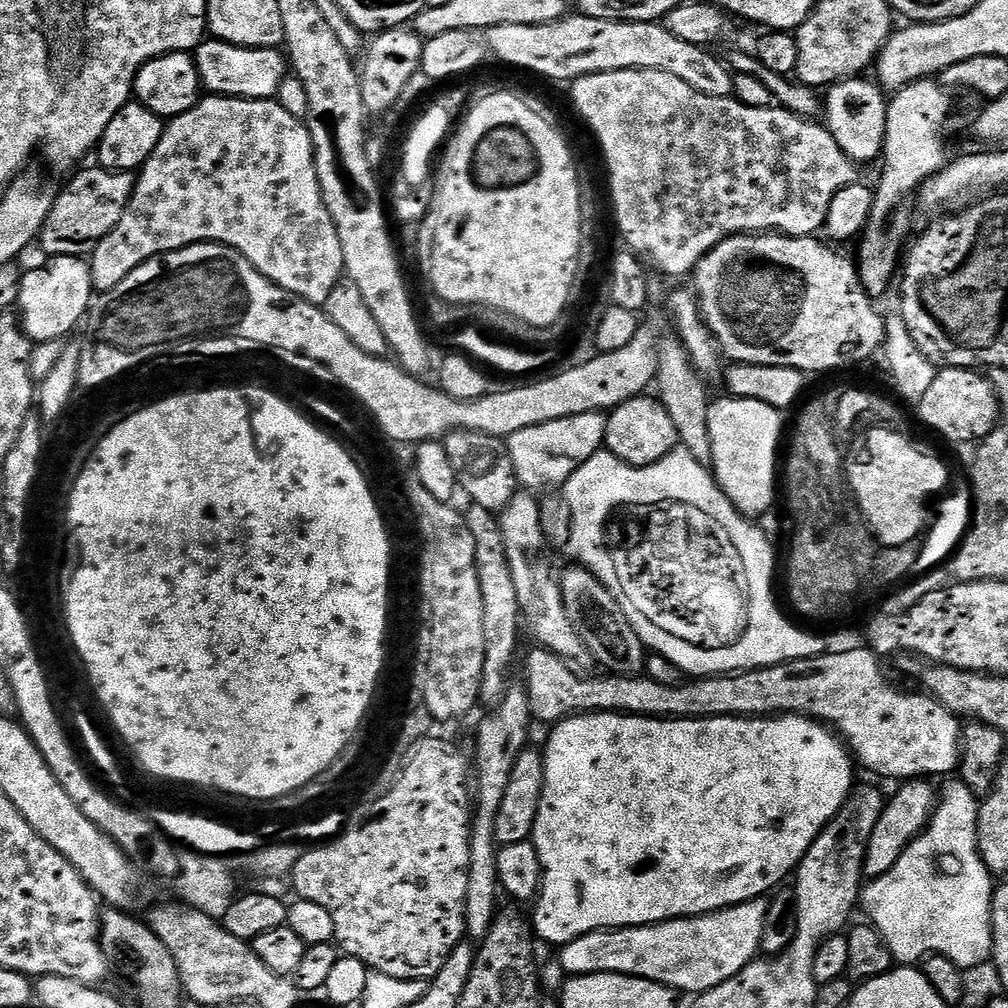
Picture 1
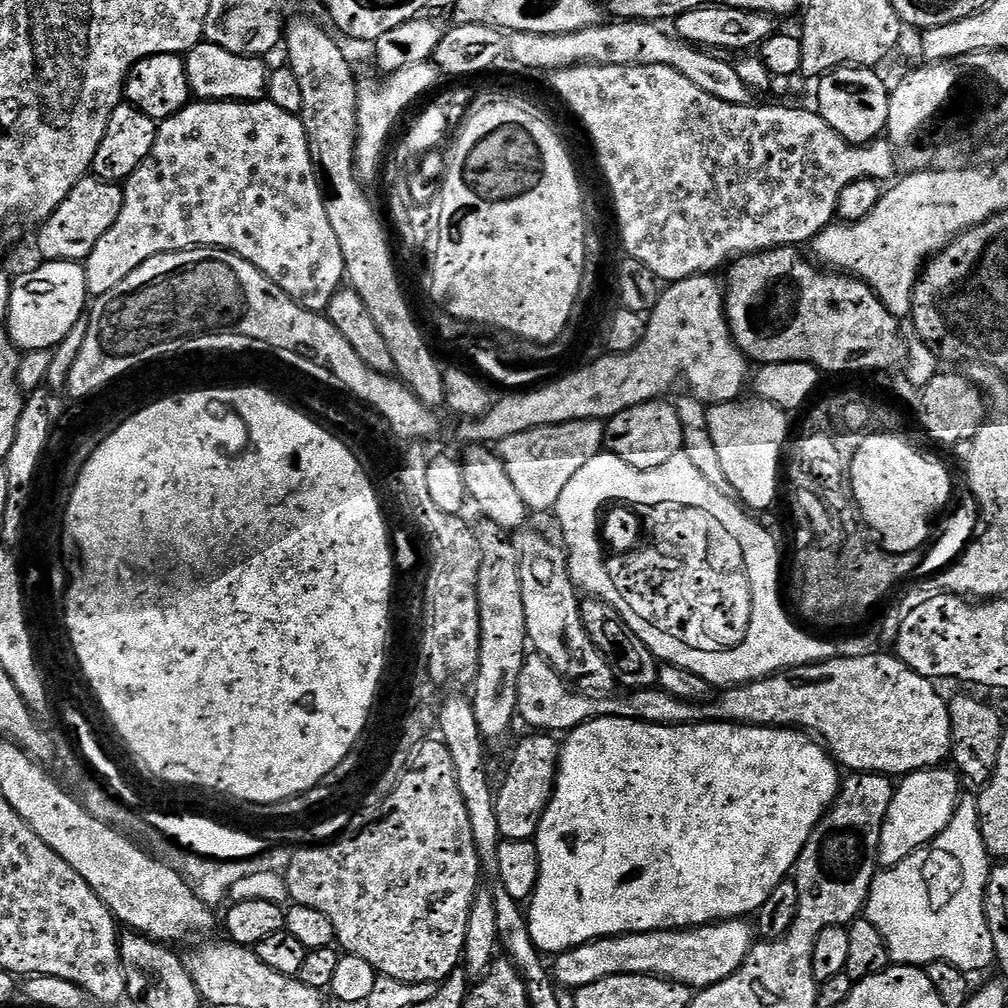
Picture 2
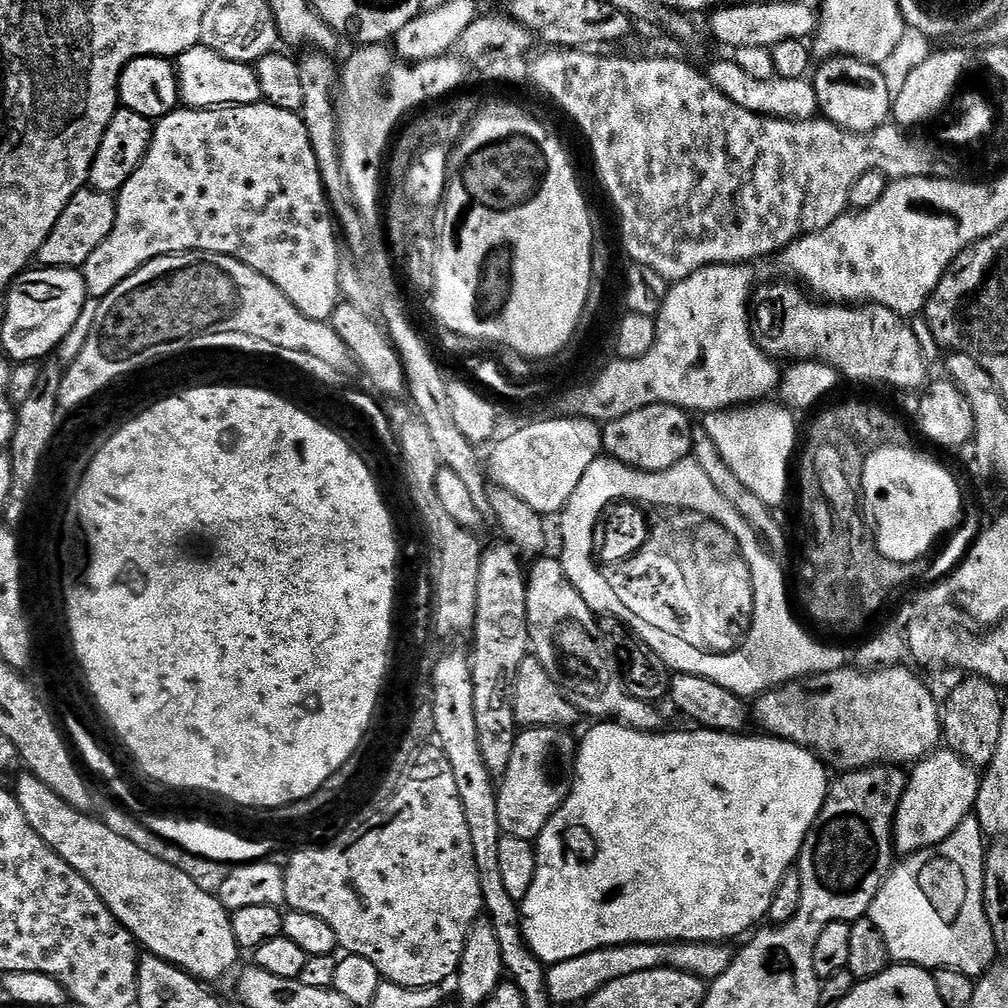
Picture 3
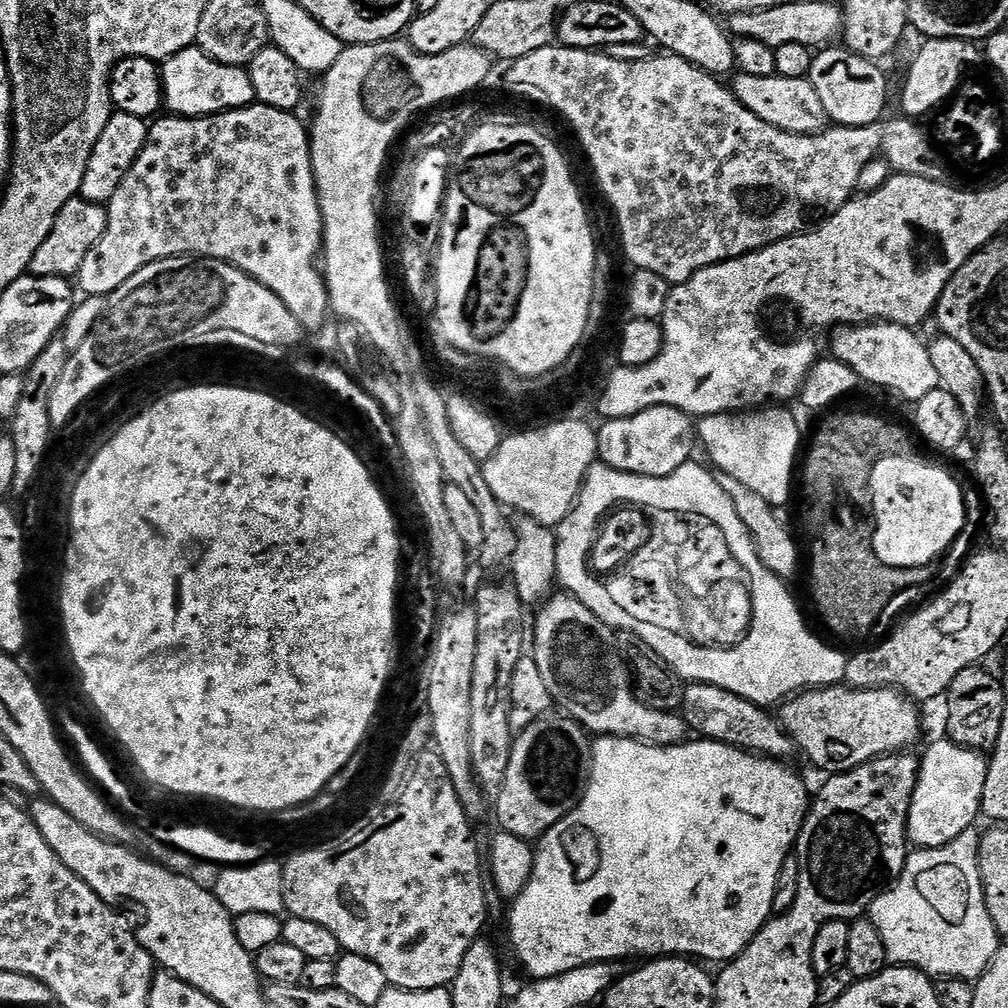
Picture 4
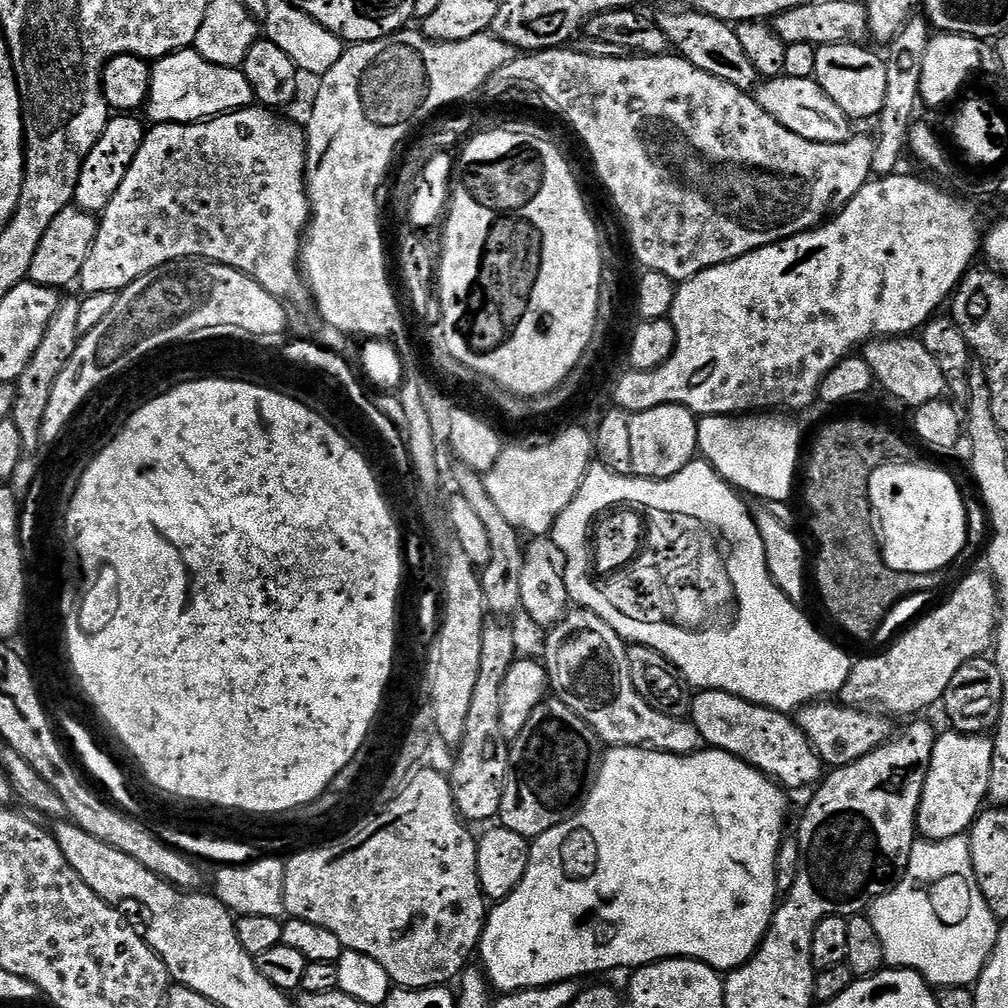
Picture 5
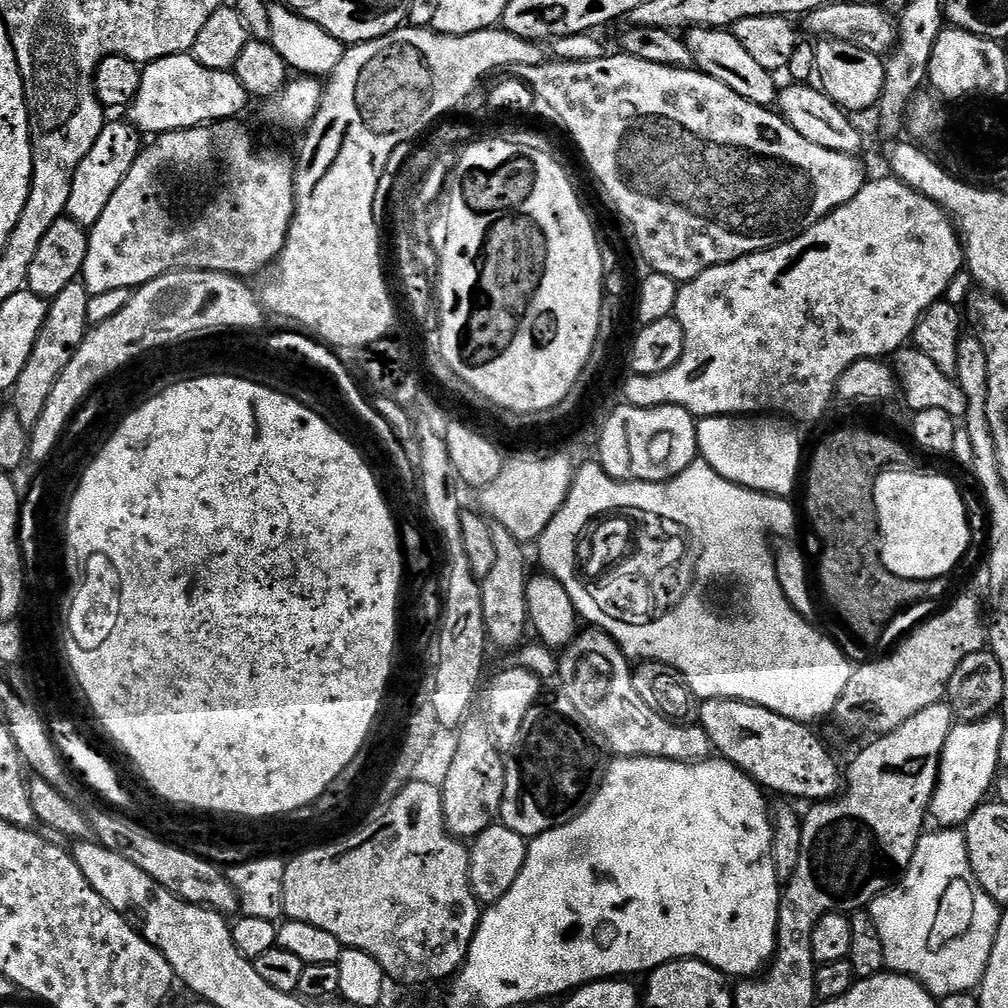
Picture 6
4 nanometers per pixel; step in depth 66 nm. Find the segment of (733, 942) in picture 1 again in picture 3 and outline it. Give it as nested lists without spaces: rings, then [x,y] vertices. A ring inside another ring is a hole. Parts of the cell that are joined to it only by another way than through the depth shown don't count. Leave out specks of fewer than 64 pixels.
[[[623,944],[613,948],[594,950],[590,954],[582,954],[582,958],[570,958],[566,962],[558,962],[547,969],[546,986],[553,1005],[583,1005],[606,982],[614,982],[614,978],[626,978],[626,974],[638,974],[642,970],[655,968],[673,968],[699,976],[705,982],[711,982],[728,969],[734,952],[724,944]]]

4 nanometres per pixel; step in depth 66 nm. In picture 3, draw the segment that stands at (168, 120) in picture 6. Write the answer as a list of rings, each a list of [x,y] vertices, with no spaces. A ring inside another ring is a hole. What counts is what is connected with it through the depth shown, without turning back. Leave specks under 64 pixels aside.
[[[197,46],[178,57],[180,98],[190,108],[222,108],[237,104],[261,103],[258,74],[251,63],[243,64],[224,58],[212,49]]]

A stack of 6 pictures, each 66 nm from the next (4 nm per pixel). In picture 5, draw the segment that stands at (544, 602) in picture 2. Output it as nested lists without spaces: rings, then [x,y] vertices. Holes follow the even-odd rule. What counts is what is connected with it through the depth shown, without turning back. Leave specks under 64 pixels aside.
[[[587,607],[576,608],[565,612],[564,617],[547,629],[544,640],[544,656],[542,663],[548,672],[548,687],[555,699],[561,700],[578,718],[582,718],[595,730],[605,745],[614,748],[654,748],[658,752],[669,752],[679,756],[688,756],[691,752],[699,752],[702,741],[698,730],[691,719],[670,718],[654,710],[634,690],[634,682],[630,678],[630,662],[628,661],[629,645],[621,633],[608,625],[607,619]]]

